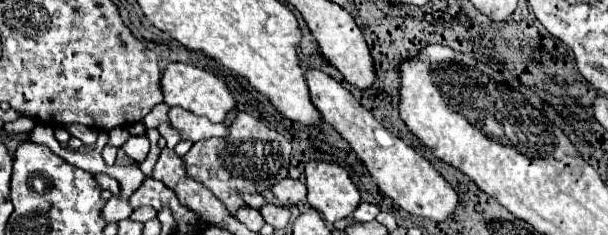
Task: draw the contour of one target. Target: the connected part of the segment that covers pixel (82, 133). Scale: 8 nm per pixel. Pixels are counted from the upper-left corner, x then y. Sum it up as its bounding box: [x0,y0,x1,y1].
[62,124,98,145]

